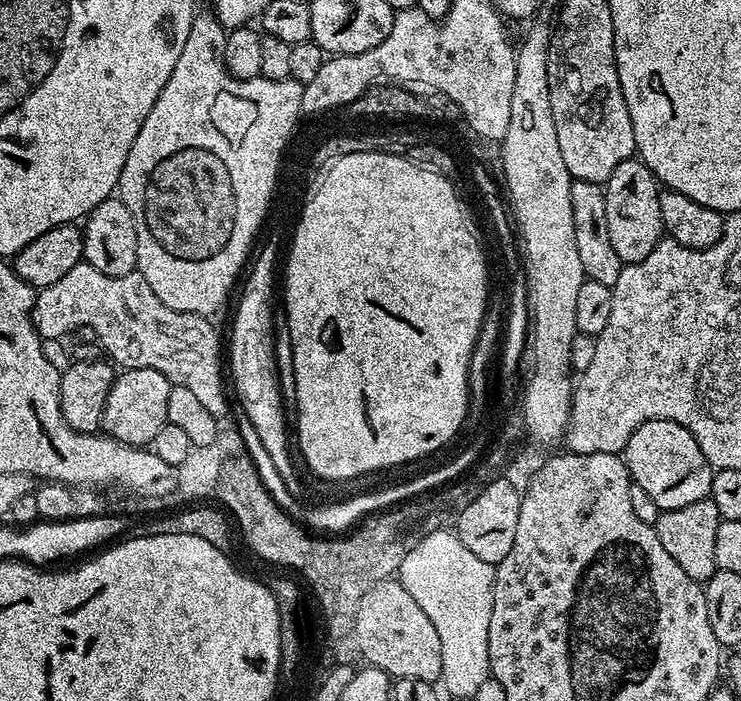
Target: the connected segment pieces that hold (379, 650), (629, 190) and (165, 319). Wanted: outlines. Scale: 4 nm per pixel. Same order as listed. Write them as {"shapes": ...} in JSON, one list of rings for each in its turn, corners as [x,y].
{"shapes":[[[[399,579],[381,580],[358,602],[354,637],[360,652],[367,663],[374,668],[381,668],[389,678],[422,678],[423,680],[439,681],[442,670],[442,644],[438,642],[438,630],[434,630],[434,622],[426,618],[422,606],[410,598],[410,594],[400,585]]],[[[633,158],[618,162],[618,166],[614,166],[614,174],[610,174],[602,187],[606,198],[606,227],[610,229],[610,242],[621,265],[642,262],[642,258],[646,258],[665,235],[659,206],[661,185],[643,160]]],[[[79,263],[74,266],[74,270],[70,270],[70,274],[65,274],[63,278],[58,278],[58,282],[54,282],[54,286],[46,286],[39,289],[36,294],[36,305],[32,308],[32,324],[36,328],[36,332],[44,340],[58,340],[75,333],[76,329],[82,326],[90,326],[90,330],[94,330],[97,341],[105,353],[108,352],[113,356],[111,359],[115,361],[121,369],[129,368],[149,368],[150,370],[158,370],[158,374],[166,374],[166,378],[172,385],[186,386],[186,390],[191,390],[195,396],[200,399],[202,406],[206,406],[206,410],[210,410],[210,414],[214,414],[218,418],[224,418],[228,412],[228,404],[224,401],[224,384],[226,388],[226,380],[220,377],[220,356],[222,360],[222,344],[220,348],[220,336],[216,333],[216,328],[212,325],[213,321],[207,316],[199,316],[198,314],[190,314],[189,312],[179,312],[178,310],[170,310],[170,306],[166,306],[166,302],[162,302],[162,298],[158,298],[158,294],[154,294],[154,290],[150,290],[150,282],[146,282],[146,278],[142,278],[139,271],[131,272],[125,276],[111,276],[110,274],[102,274],[102,270],[94,270],[94,266],[86,263]]]]}

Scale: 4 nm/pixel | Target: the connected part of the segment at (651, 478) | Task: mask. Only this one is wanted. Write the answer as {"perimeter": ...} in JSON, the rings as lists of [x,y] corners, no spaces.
{"perimeter":[[[648,420],[630,438],[630,442],[622,453],[624,465],[628,467],[628,474],[632,478],[632,483],[642,486],[650,498],[654,498],[657,506],[665,512],[678,510],[682,506],[690,506],[690,502],[698,502],[708,496],[710,482],[712,481],[713,467],[708,463],[707,458],[702,454],[698,442],[678,422],[673,420]]]}

